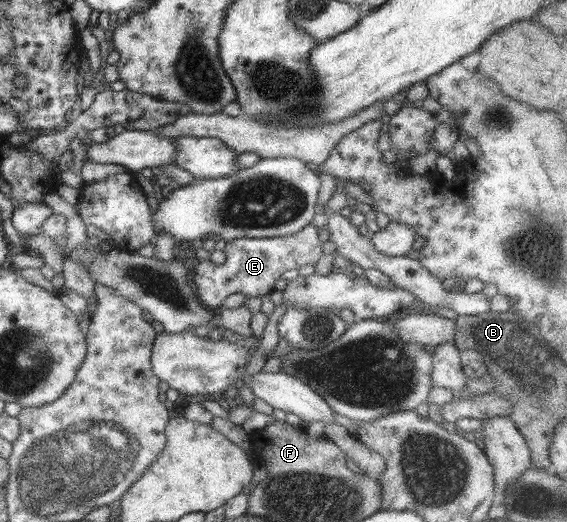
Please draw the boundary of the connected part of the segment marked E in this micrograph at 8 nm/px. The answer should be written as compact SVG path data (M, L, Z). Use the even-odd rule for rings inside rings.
M305 225L301 231L285 237L251 239L241 237L230 240L224 248L225 261L214 264L196 259L193 264L193 283L200 302L207 308L220 309L221 301L231 293L242 293L247 298L267 296L274 288L275 279L288 269L298 270L303 265L315 265L324 254L318 239L317 228Z

